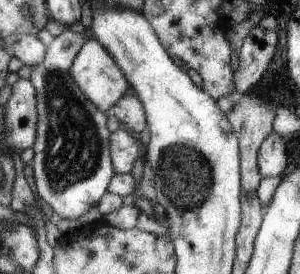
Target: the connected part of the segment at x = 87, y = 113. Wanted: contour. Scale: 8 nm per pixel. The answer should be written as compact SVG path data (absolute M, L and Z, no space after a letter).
M63 29L53 37L43 60L30 68L38 111L38 138L32 146L31 166L35 190L64 222L76 220L87 208L96 206L115 173L110 161L110 132L105 126L107 114L82 93L70 75L71 63L83 43L81 33Z

